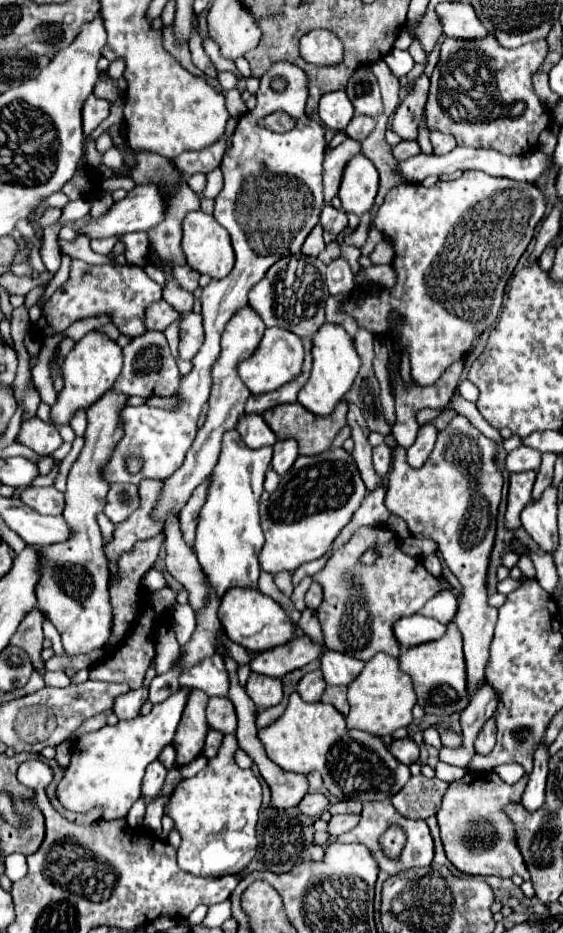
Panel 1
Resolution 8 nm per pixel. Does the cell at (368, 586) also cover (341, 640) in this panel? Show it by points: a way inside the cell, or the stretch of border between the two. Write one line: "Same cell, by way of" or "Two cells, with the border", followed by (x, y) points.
Same cell, by way of (348, 611)

